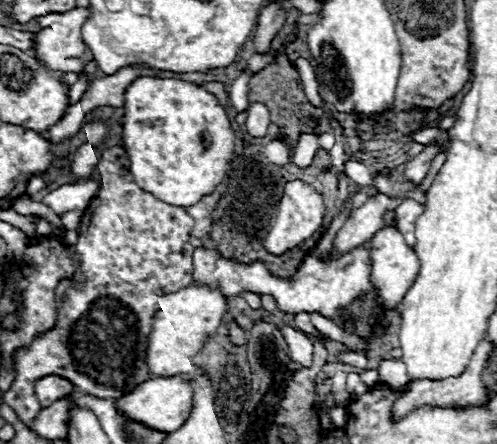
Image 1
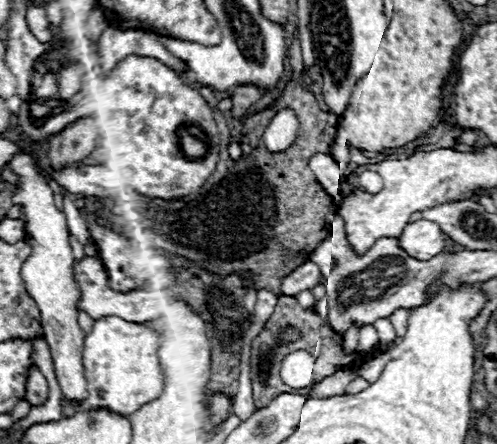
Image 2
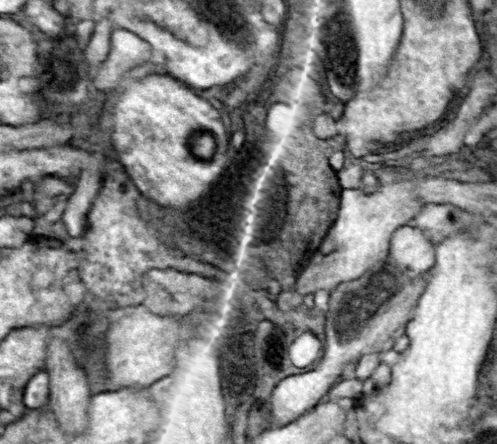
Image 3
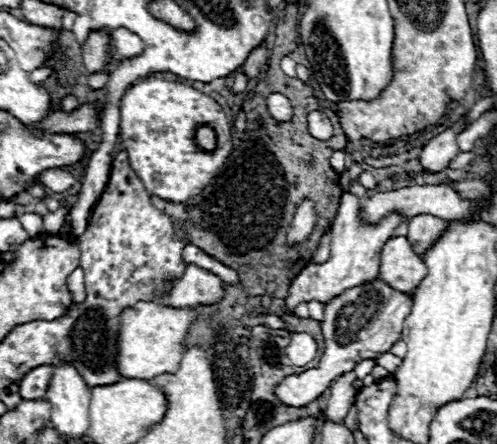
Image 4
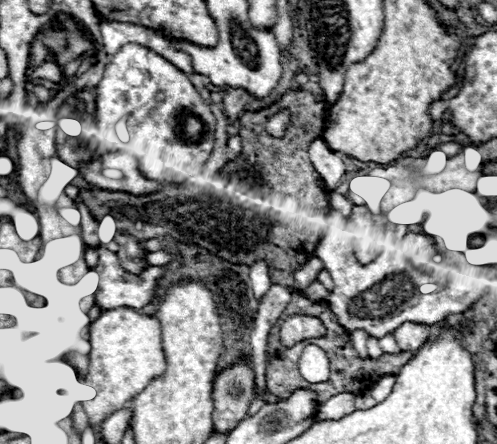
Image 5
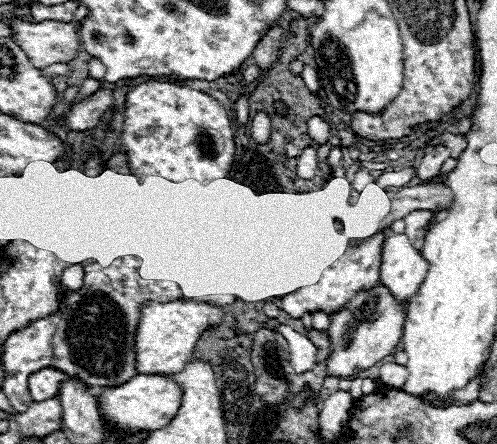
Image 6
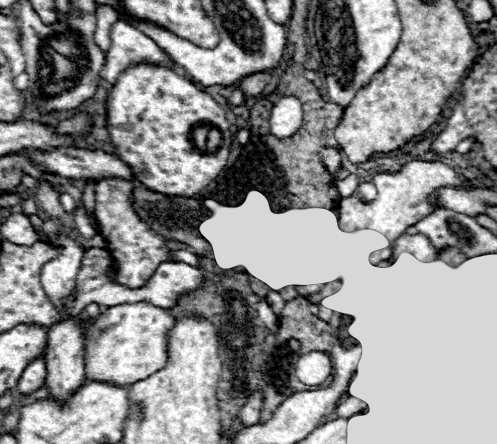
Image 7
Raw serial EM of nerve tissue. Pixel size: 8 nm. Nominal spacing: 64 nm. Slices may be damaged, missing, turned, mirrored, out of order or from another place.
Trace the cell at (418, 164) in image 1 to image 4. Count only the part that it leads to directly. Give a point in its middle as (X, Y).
(438, 154)

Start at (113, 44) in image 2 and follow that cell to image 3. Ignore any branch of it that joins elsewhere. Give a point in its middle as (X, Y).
(129, 51)

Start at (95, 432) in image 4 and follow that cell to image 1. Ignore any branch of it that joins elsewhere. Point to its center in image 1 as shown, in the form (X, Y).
(163, 404)

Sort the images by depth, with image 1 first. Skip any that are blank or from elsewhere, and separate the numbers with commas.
1, 6, 4, 3, 7, 2, 5

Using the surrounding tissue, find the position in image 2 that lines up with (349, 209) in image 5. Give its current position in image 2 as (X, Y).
(360, 198)

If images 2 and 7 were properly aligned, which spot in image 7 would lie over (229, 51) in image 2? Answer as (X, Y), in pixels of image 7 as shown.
(231, 53)

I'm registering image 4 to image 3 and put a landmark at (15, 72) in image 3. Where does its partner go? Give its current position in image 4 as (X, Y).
(15, 66)

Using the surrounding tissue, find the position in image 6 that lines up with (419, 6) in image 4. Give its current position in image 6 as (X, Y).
(424, 13)

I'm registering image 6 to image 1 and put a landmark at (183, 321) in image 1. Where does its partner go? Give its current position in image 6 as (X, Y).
(187, 328)

